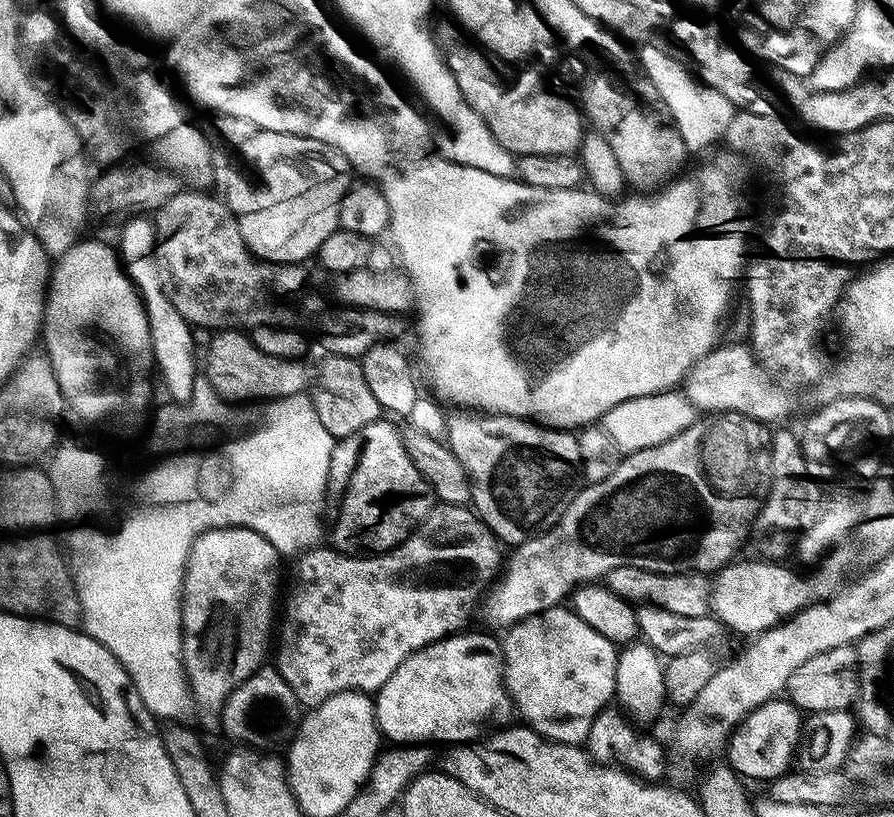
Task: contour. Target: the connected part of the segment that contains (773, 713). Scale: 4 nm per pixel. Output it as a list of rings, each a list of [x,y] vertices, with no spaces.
[[[763,706],[748,716],[736,738],[734,764],[745,777],[753,776],[756,780],[764,780],[765,785],[793,777],[800,771],[800,750],[803,742],[803,726],[801,717],[787,712],[784,708]]]

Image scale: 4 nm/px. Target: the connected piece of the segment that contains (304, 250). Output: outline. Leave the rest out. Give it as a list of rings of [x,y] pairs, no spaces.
[[[271,126],[263,129],[256,138],[249,138],[244,141],[244,147],[239,149],[231,157],[230,167],[226,172],[226,208],[230,213],[233,222],[238,226],[238,230],[246,238],[249,246],[262,258],[266,258],[269,265],[276,264],[300,264],[303,260],[311,261],[315,257],[316,251],[336,236],[336,223],[338,222],[338,210],[342,210],[342,202],[346,194],[351,192],[354,187],[354,173],[352,168],[334,150],[327,148],[325,144],[319,144],[314,138],[300,136],[296,132],[287,132],[281,128]]]

